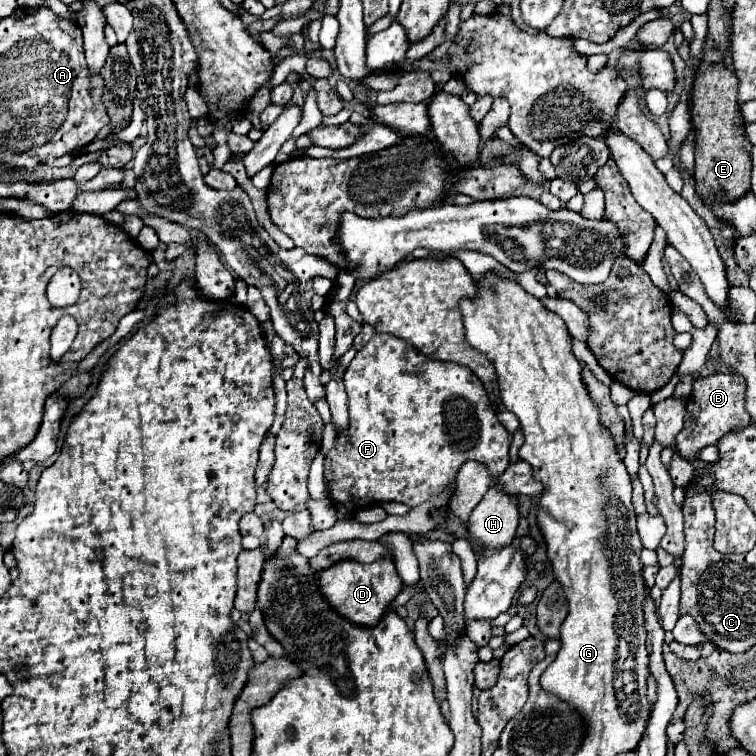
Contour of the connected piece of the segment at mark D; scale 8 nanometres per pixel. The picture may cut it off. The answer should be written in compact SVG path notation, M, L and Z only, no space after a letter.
M389 558L377 560L373 564L359 564L355 560L343 560L321 572L319 592L327 596L327 604L335 608L341 616L347 616L355 626L375 626L385 614L387 606L401 592L403 582L395 572L395 564Z

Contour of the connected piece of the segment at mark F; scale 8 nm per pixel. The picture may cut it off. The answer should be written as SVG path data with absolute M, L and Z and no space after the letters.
M375 334L347 366L345 388L349 426L325 456L325 484L333 504L345 506L351 514L383 502L419 506L447 484L457 486L457 472L467 460L501 466L501 472L509 464L511 434L497 420L483 382L467 366L437 362L397 336Z

